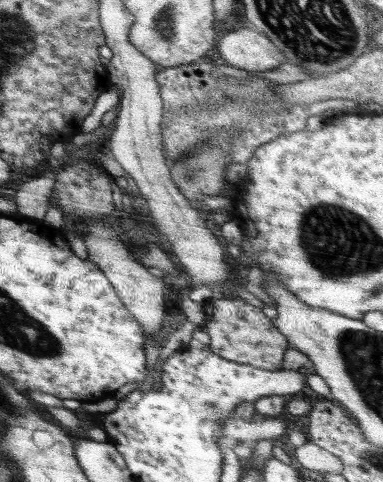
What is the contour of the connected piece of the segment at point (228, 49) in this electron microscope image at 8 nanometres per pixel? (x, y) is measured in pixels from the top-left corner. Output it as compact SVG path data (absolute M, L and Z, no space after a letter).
M256 29L225 30L217 45L219 55L227 64L250 72L271 71L287 62L283 52Z

